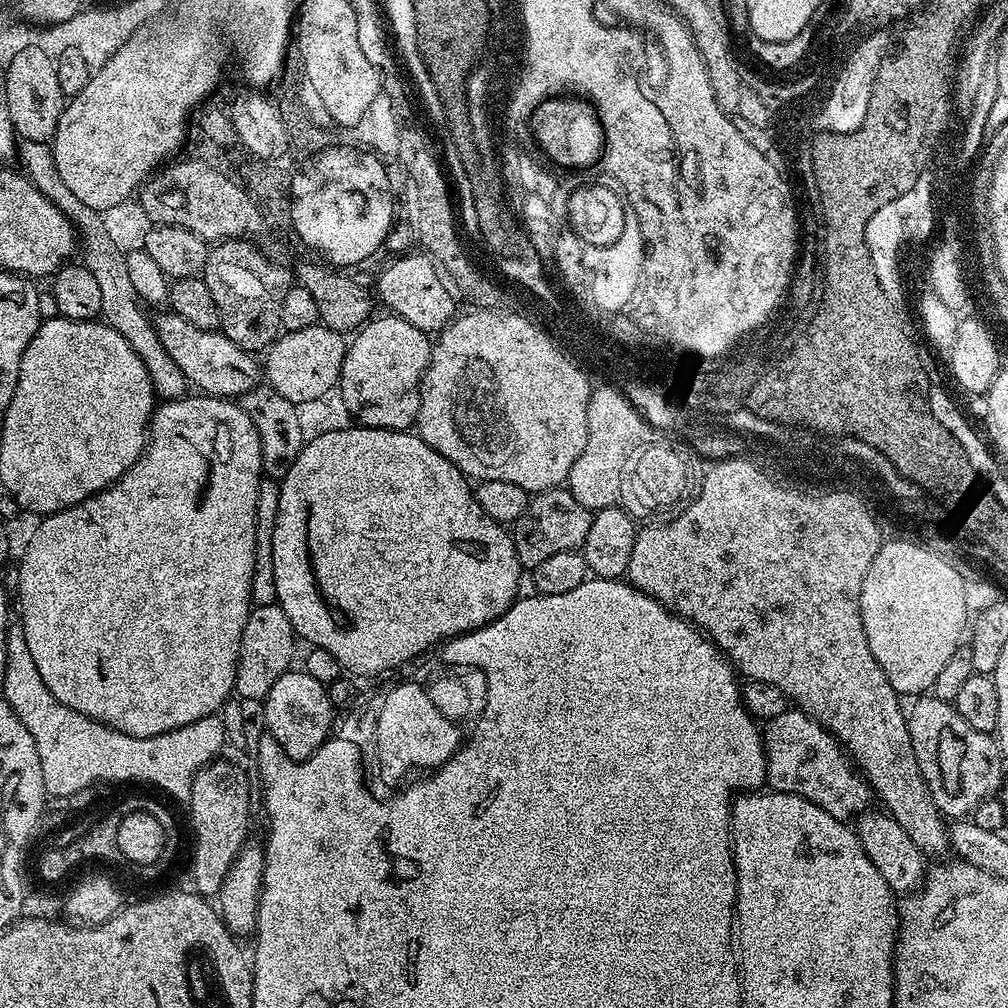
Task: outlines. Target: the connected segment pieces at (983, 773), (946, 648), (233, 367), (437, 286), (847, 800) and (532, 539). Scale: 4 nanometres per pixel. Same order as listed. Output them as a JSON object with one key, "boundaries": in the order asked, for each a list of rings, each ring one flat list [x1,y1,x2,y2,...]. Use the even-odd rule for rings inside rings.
{"boundaries":[[[931,694,917,699,916,704,907,713,910,742,914,746,914,758,918,758,918,770,934,798,934,806,938,806,940,815,945,818,968,818,982,802,993,799,1000,791,1000,783,1006,779,1004,772,1005,757,1000,754,1000,745,996,743,991,732,979,732,958,714,955,703,939,700]],[[895,539,889,544,888,541,881,543,874,562,870,562,870,570,866,570,860,613,866,642,870,642,870,654,874,654,886,678,890,678,890,686,894,686,901,697,916,698,931,689,934,678,938,678,950,654,954,654,960,620,964,617,964,596,960,596,960,580,956,580,956,572,952,572,952,568,945,567,940,560,920,551,920,548,909,548,907,539]],[[167,315,155,317,156,333,158,338,162,338,162,346,166,346,166,354,174,358,193,389,206,396,241,398,261,383,262,364,253,353,242,351,219,330,198,330,198,326,190,326,186,318]],[[404,254,393,264,385,266,384,273,376,280,374,292,379,303,381,300,388,307,385,309,389,313,402,317,406,322,410,322,410,326,418,326,418,330,436,334,449,324,458,308,453,289,446,280,444,285,443,279,445,280,445,277,441,269,437,267,431,256,422,254,417,259,409,259]],[[789,710,778,714,778,718,767,721,763,725,762,735,766,754,766,784,771,791,806,798,814,802,814,806,826,810,826,814,845,822,869,811,868,803,873,803,874,793,868,787,867,780,860,775,844,745,835,736,830,735,817,720,812,720,805,712]],[[567,487,551,488,545,492,535,493,529,499,522,518,518,518,511,529,516,556,525,569,537,568,546,558,553,554,574,552,583,549,586,534,590,534,590,522,593,509,582,506,578,498]]]}

